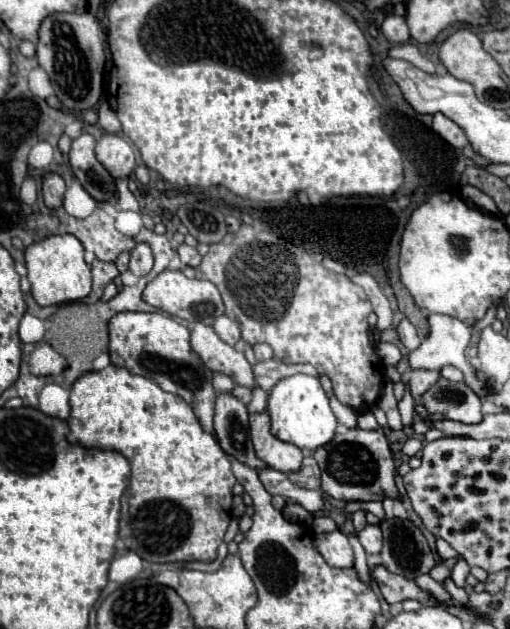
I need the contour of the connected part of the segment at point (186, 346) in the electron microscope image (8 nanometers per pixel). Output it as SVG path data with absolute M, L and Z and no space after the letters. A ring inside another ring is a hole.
M117 313L109 323L109 335L113 365L127 367L141 377L151 377L167 393L179 393L179 397L195 409L203 427L213 433L213 407L217 393L211 385L211 371L191 349L191 333L185 325L161 313Z

